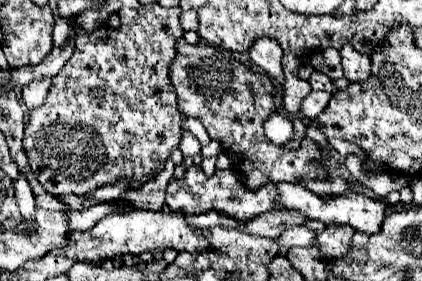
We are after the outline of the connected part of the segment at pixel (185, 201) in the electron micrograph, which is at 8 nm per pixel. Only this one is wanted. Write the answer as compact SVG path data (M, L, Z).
M195 164L185 170L181 180L169 182L167 204L171 210L181 210L181 212L189 210L189 214L203 214L210 210L219 210L237 220L251 220L261 212L267 212L273 208L287 208L287 210L299 210L307 218L321 220L325 224L349 224L357 232L363 232L369 236L377 234L381 230L381 220L385 218L385 208L387 208L381 200L373 200L373 198L367 198L357 192L347 192L341 196L333 196L331 200L321 200L317 194L313 194L311 190L307 190L301 184L281 184L281 188L263 186L263 188L259 188L259 192L251 192L251 190L243 188L243 184L239 182L239 178L233 170L217 170L211 178L207 178L203 174L203 170Z

